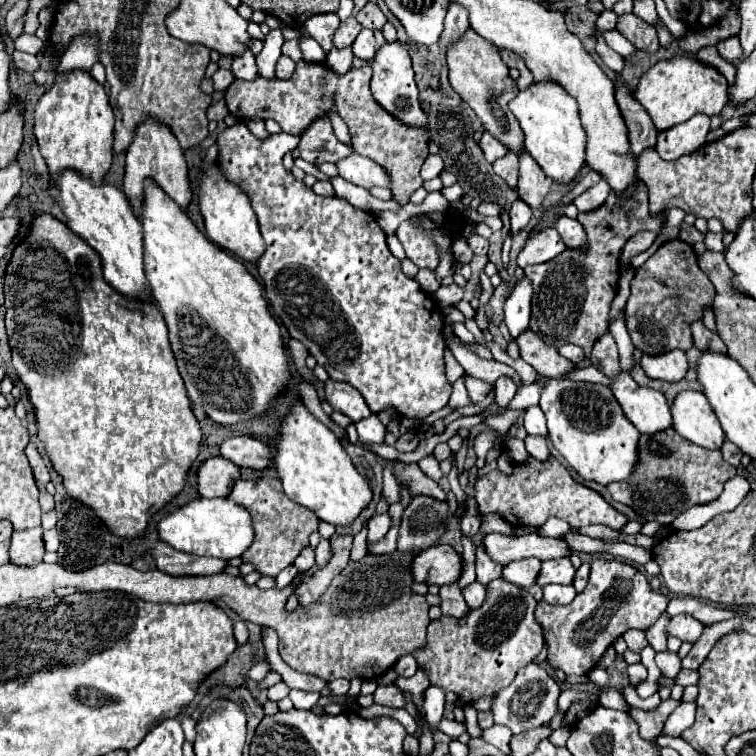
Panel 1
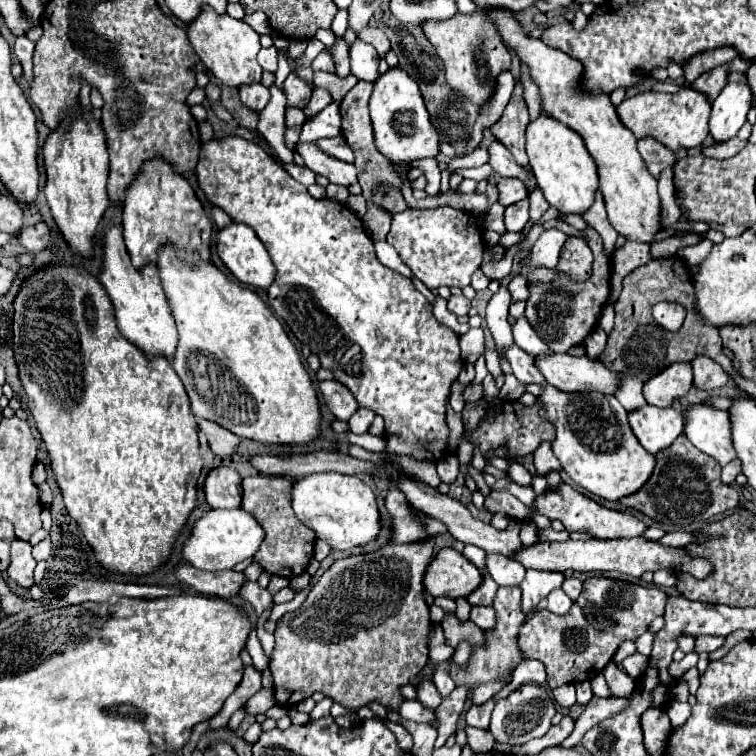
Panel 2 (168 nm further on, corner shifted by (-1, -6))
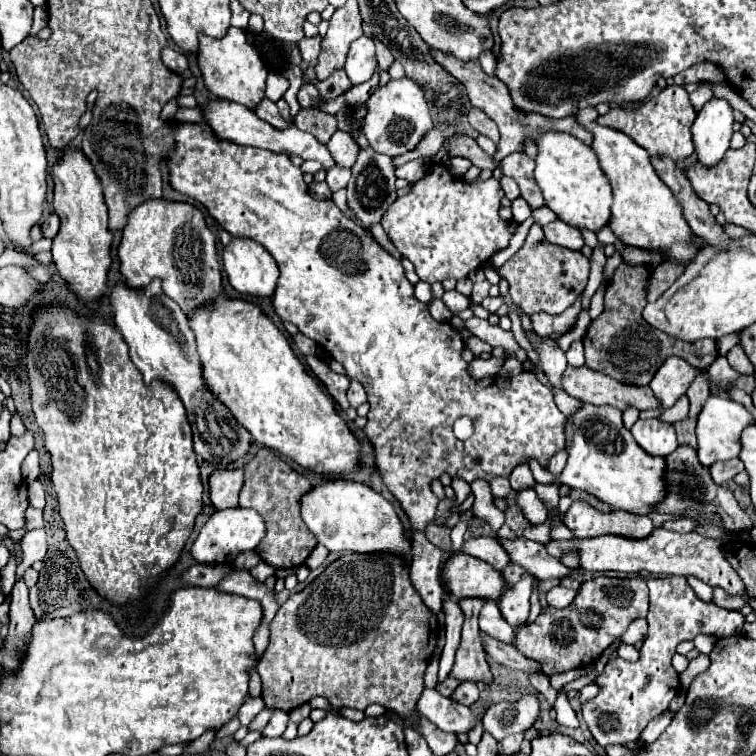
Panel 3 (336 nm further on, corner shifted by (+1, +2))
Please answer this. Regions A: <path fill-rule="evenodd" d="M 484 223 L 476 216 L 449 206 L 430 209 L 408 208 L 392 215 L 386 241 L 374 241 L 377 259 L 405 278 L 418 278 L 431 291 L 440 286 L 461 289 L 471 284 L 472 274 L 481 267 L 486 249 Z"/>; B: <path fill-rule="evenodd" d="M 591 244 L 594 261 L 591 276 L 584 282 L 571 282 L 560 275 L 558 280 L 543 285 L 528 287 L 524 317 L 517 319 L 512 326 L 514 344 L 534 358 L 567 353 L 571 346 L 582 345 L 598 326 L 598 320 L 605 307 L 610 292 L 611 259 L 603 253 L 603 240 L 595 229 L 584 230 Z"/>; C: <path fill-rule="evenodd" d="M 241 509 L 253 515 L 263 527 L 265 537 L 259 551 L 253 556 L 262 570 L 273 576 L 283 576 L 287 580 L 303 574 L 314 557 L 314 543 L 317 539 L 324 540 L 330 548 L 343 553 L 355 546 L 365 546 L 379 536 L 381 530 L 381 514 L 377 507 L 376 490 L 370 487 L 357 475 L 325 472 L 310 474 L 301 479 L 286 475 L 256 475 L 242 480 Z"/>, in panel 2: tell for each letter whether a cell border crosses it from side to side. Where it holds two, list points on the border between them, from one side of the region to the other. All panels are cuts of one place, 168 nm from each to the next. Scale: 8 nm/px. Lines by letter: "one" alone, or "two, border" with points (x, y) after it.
A: two, border (385, 241), (394, 249), (414, 276)
B: two, border (525, 316), (532, 329), (554, 352)
C: two, border (296, 479), (291, 487), (290, 494), (292, 509), (294, 514), (318, 538)

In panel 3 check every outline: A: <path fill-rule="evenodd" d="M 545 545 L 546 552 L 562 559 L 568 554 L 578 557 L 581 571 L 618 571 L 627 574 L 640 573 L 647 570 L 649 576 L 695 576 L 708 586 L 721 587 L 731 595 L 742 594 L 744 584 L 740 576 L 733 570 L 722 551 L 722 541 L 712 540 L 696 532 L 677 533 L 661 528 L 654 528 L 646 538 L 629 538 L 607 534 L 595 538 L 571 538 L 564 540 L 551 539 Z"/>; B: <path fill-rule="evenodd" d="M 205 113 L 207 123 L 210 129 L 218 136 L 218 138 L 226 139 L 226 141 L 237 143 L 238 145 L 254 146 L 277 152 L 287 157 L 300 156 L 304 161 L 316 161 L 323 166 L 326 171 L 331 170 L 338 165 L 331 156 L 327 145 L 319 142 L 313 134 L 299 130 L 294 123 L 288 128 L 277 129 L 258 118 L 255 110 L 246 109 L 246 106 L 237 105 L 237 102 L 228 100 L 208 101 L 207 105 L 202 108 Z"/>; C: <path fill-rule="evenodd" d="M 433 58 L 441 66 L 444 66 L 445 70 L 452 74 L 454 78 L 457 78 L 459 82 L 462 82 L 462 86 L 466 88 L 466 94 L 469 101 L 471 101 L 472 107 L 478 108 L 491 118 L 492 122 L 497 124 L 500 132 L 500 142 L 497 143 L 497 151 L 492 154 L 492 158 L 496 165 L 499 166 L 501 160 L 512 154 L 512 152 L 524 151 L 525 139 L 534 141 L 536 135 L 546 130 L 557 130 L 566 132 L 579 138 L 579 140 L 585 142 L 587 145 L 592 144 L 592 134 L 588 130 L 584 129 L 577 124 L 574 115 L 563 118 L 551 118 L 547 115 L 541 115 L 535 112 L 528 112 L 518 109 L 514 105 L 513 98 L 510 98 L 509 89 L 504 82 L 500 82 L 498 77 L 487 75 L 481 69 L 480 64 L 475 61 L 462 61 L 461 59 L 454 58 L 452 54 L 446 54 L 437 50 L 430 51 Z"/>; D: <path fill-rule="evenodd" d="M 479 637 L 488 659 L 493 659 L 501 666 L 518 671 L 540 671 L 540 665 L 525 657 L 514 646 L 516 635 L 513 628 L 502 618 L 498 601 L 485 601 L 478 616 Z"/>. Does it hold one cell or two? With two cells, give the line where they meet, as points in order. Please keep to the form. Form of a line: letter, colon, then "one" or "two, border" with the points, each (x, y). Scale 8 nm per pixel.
A: one
B: one
C: one
D: two, border (480, 631), (482, 630), (489, 636), (513, 645)

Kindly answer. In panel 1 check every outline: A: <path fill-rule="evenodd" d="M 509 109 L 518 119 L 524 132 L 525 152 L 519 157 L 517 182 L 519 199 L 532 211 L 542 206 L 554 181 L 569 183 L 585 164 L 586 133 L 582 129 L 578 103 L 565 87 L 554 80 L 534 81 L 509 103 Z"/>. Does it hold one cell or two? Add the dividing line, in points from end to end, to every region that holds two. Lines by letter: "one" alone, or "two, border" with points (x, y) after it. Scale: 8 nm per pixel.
A: two, border (525, 152), (539, 166), (554, 180)

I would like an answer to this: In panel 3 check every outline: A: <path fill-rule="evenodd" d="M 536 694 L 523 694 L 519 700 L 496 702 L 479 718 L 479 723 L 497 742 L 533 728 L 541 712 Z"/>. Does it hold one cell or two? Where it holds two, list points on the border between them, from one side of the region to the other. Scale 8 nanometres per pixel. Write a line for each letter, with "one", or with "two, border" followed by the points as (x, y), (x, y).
A: one

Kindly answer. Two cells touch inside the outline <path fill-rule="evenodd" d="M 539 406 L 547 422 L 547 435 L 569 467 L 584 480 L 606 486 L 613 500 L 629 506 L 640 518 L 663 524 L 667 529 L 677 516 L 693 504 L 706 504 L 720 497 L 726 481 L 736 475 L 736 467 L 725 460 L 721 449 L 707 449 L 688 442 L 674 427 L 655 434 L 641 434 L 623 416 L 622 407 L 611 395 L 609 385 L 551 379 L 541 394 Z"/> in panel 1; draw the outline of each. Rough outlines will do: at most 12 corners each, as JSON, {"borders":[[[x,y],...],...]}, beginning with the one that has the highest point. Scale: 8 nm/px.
{"borders":[[[551,379],[547,435],[581,478],[630,476],[641,432],[609,385]],[[674,427],[641,434],[606,488],[663,524],[722,494],[736,467]]]}

